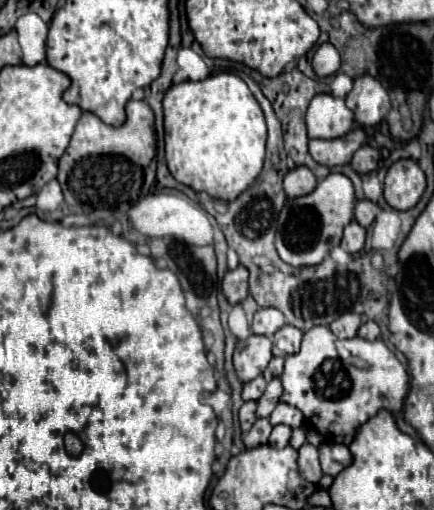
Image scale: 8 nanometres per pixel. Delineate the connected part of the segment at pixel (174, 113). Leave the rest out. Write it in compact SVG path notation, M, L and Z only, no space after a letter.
M218 73L204 81L172 85L162 103L166 163L176 181L224 201L234 201L254 183L264 163L266 121L252 91L238 75Z

